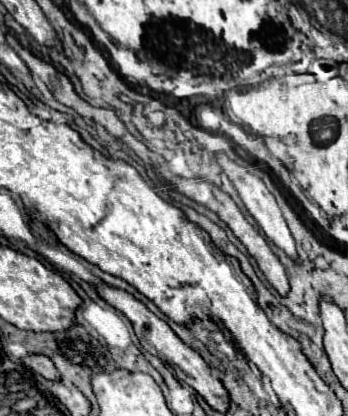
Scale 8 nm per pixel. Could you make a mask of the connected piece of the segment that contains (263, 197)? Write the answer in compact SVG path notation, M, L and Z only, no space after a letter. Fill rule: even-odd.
M218 153L218 163L220 163L220 167L224 169L224 173L230 177L230 181L234 183L234 187L238 189L240 199L244 201L244 205L246 205L246 209L248 209L248 213L256 219L256 223L258 223L258 225L260 225L260 229L266 233L266 237L268 237L268 239L272 239L272 243L274 243L278 249L282 249L282 251L284 251L284 253L286 253L292 261L300 263L298 253L296 253L296 243L294 243L294 237L292 237L292 233L290 233L290 229L288 229L288 225L286 225L286 221L284 221L284 217L282 217L282 211L280 211L278 203L276 203L274 195L266 189L266 185L262 183L262 179L258 179L256 175L252 175L250 171L246 171L242 165L238 165L238 163L230 161L224 153Z

